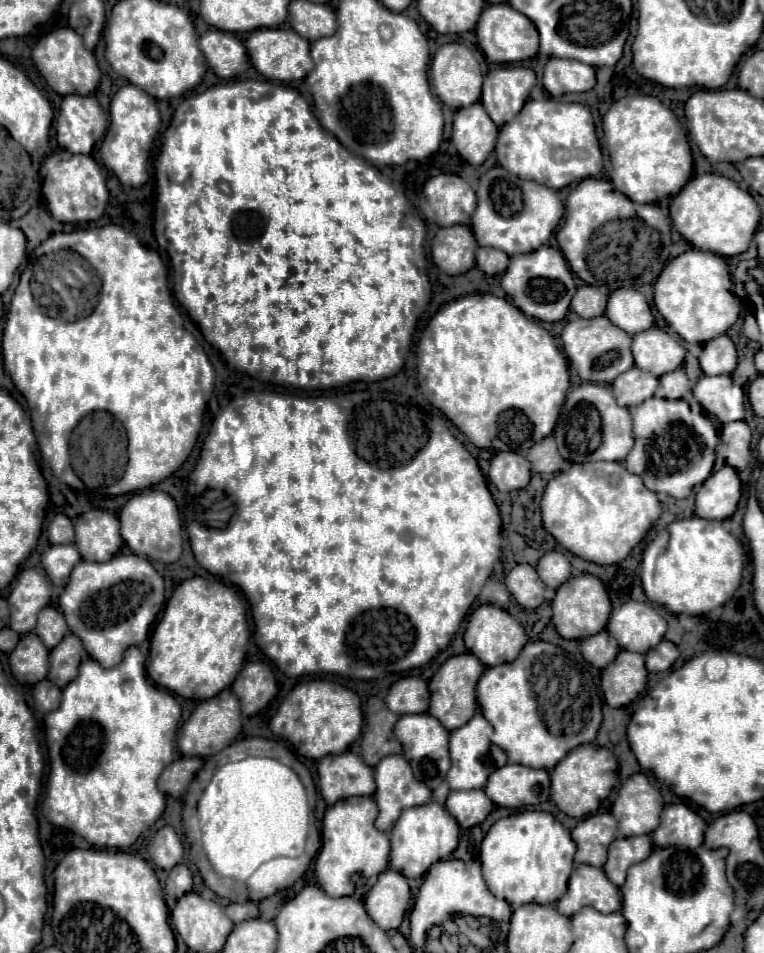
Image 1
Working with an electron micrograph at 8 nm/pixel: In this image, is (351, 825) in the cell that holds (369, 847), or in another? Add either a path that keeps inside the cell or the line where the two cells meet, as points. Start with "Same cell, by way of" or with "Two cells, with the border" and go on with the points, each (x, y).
Same cell, by way of (360, 838)

